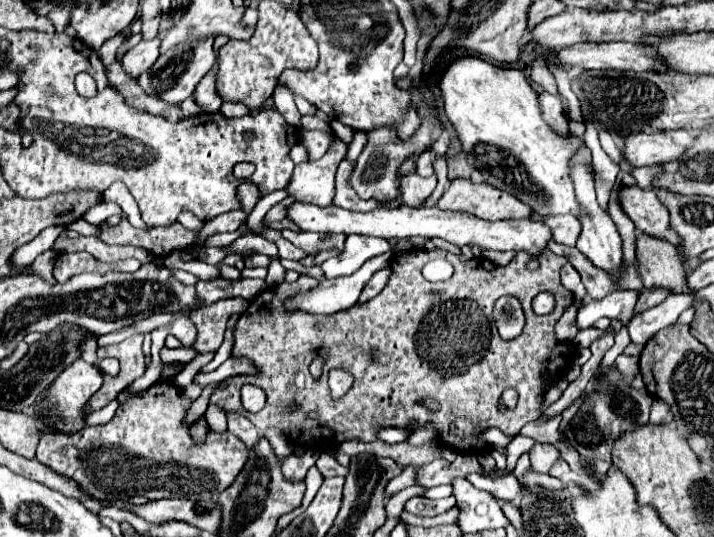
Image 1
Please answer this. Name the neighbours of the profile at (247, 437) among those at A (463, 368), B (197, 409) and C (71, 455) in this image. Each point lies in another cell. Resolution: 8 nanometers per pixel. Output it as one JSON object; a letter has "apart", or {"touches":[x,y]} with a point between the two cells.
{"A":{"touches":[246,418]},"B":"apart","C":{"touches":[239,438]}}

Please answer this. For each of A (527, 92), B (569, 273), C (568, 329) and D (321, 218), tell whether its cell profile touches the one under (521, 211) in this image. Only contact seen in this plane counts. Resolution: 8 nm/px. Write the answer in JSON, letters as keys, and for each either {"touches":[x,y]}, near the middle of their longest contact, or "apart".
{"A":{"touches":[509,193]},"B":"apart","C":"apart","D":{"touches":[478,217]}}

